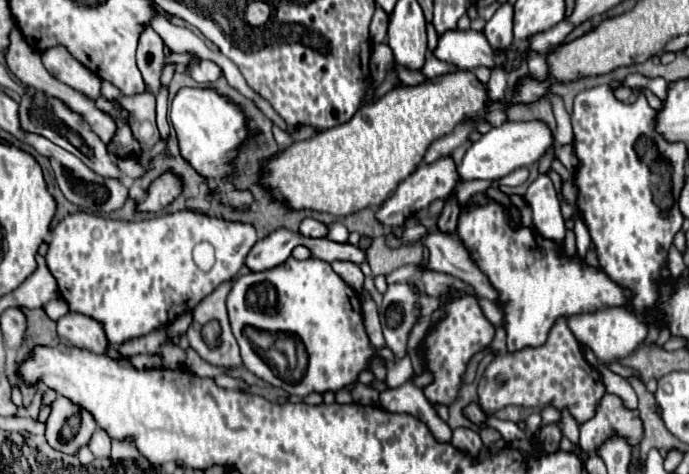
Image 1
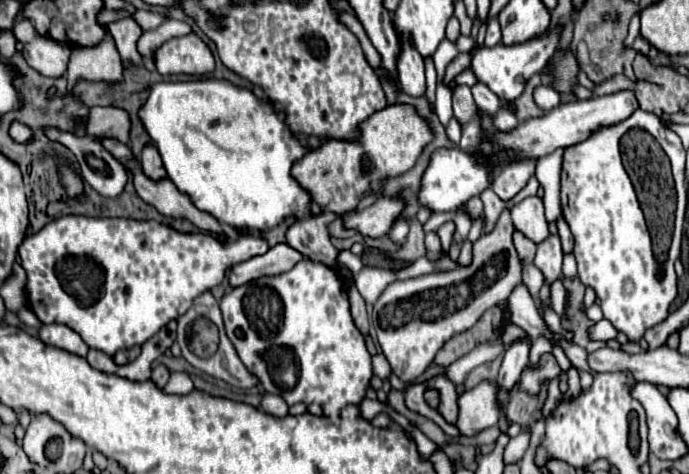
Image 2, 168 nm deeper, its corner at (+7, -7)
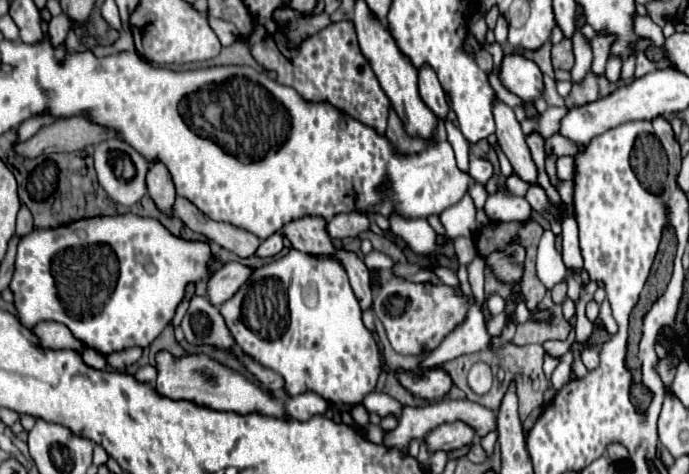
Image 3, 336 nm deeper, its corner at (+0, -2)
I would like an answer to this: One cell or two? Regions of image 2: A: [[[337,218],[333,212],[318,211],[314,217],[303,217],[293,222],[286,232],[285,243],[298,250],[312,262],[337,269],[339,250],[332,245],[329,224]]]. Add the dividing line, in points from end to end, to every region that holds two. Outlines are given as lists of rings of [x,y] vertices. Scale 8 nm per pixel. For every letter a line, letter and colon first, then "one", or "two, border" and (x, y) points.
A: one

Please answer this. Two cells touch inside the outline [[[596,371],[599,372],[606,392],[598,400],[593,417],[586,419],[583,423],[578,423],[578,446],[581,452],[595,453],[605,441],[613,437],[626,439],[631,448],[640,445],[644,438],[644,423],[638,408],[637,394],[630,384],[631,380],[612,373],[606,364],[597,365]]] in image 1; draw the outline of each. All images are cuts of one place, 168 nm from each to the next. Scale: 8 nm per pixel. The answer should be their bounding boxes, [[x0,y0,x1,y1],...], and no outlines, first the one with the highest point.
[[596,364,638,408],[578,392,644,454]]

